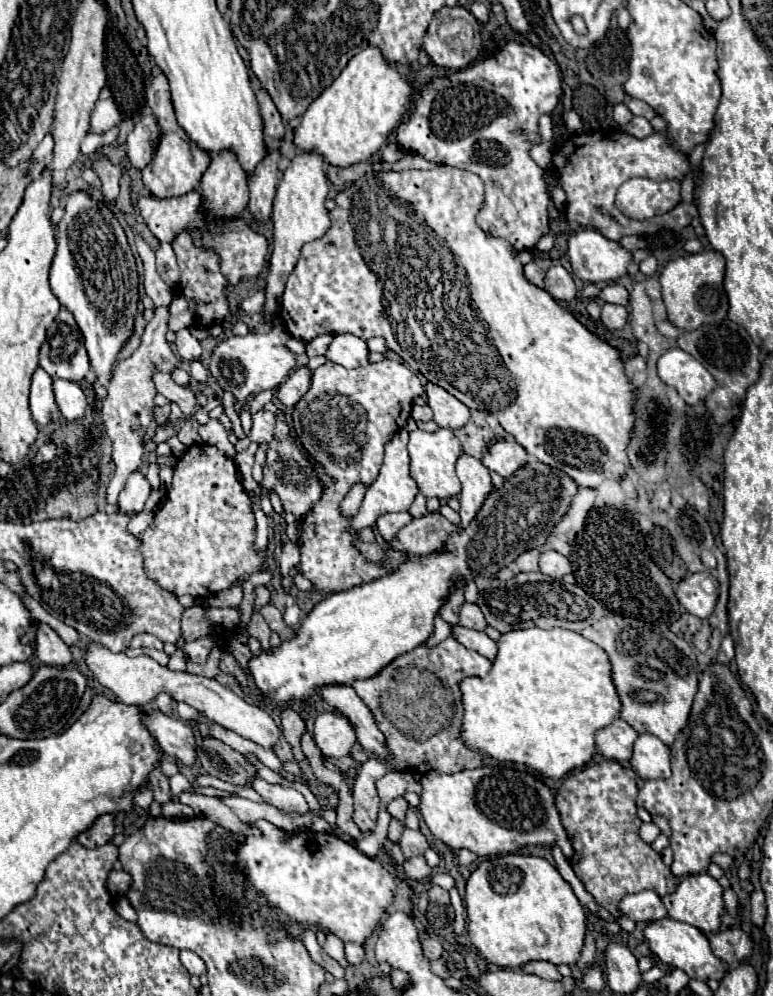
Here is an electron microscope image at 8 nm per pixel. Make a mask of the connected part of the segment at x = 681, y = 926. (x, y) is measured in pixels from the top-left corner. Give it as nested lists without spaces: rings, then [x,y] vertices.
[[[662,918],[658,922],[650,922],[648,928],[644,930],[644,936],[646,936],[648,944],[650,944],[652,954],[662,964],[668,964],[672,968],[680,968],[690,978],[722,980],[726,976],[726,972],[728,972],[728,966],[720,958],[714,956],[714,952],[710,948],[710,942],[704,936],[704,932],[690,926],[690,924],[684,924],[684,922],[678,922],[678,920],[672,920],[672,918]]]

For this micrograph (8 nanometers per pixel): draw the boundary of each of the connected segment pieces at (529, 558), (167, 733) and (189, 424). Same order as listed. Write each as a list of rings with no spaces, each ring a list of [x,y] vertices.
[[[528,550],[526,554],[520,554],[516,560],[516,568],[520,572],[538,572],[538,558],[540,552],[538,550]]]
[[[158,710],[150,712],[150,716],[146,718],[146,726],[154,734],[154,738],[158,740],[160,748],[168,756],[176,758],[184,766],[194,766],[194,762],[196,762],[196,736],[190,726],[186,726],[180,720],[170,718]]]
[[[186,420],[182,426],[180,426],[180,430],[178,430],[178,440],[180,442],[184,442],[186,446],[192,446],[194,442],[198,442],[198,430],[196,430],[196,426],[194,426],[194,420]]]

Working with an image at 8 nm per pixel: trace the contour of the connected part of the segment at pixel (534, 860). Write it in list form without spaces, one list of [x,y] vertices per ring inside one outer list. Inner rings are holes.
[[[506,854],[484,860],[466,882],[466,912],[468,912],[468,934],[476,950],[492,964],[502,968],[520,968],[532,960],[546,960],[552,964],[576,964],[584,934],[586,934],[586,914],[570,884],[560,876],[560,872],[540,856]]]

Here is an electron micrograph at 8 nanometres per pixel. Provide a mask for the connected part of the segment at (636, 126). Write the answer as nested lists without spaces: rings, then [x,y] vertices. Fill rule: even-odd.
[[[634,116],[632,122],[630,122],[624,130],[626,130],[628,134],[636,136],[636,138],[646,138],[646,136],[650,136],[650,134],[654,132],[652,124],[650,124],[646,118],[640,118],[640,116]]]

